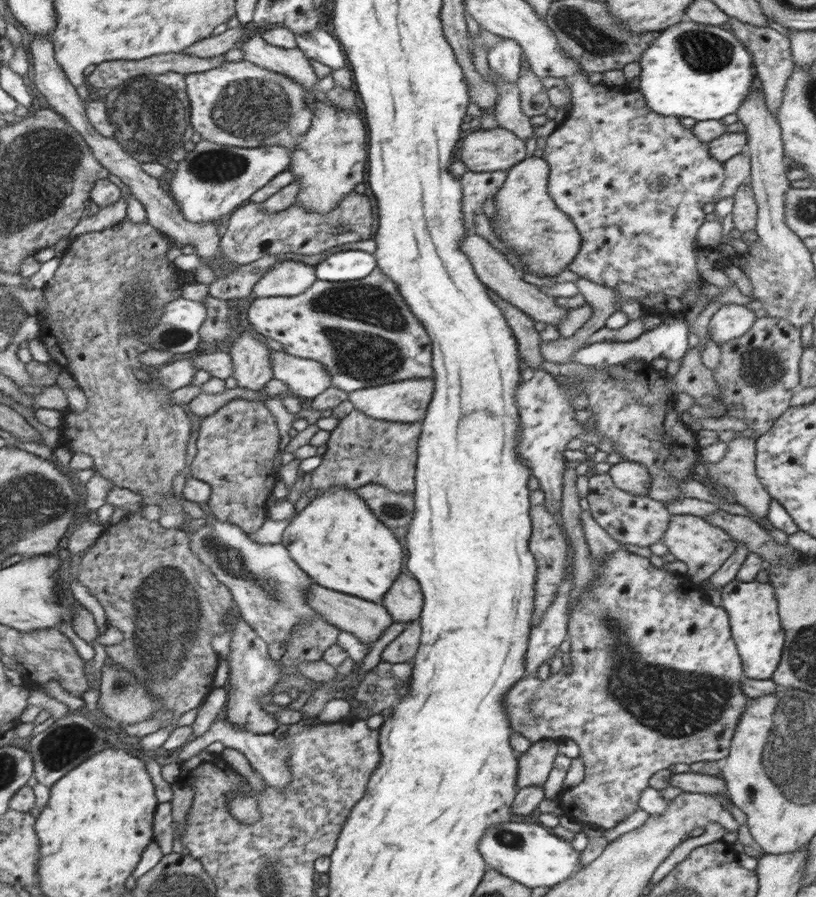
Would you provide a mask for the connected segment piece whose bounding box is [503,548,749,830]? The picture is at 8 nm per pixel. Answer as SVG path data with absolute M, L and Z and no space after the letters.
M617 549L614 553L606 556L606 559L600 565L593 565L593 560L590 556L590 560L592 563L592 569L594 570L594 578L589 582L589 586L587 586L587 592L583 592L581 596L579 596L579 602L577 602L577 606L571 610L571 616L569 617L569 635L571 647L569 648L569 662L570 662L570 671L566 673L566 670L562 666L556 673L550 673L544 680L537 679L536 676L528 676L527 678L522 678L519 680L506 694L504 694L504 707L505 714L507 715L507 722L511 723L511 728L515 729L517 734L524 736L527 740L530 740L532 743L537 742L541 739L556 739L558 741L562 740L573 740L575 744L577 744L579 748L578 757L583 761L584 766L584 777L579 784L575 786L564 788L557 800L560 803L560 809L562 812L562 816L568 818L569 820L582 822L589 822L589 824L595 824L595 826L599 828L613 828L619 820L623 820L625 816L631 814L638 807L638 798L641 796L641 792L643 789L646 789L647 780L649 780L649 776L653 774L653 772L657 772L657 770L663 770L663 768L667 768L671 766L671 764L693 764L693 762L697 762L699 760L715 760L721 763L721 760L727 756L730 748L730 742L732 741L733 734L735 732L735 726L738 725L739 718L742 717L743 709L748 705L748 697L743 694L743 690L741 689L740 682L743 681L743 670L742 670L742 662L738 656L738 650L735 647L735 642L733 636L730 634L730 624L729 619L725 611L722 610L721 607L712 606L704 592L700 589L700 587L696 584L693 584L689 581L688 578L679 575L679 574L667 574L667 572L663 572L661 568L655 568L655 566L651 566L649 562L647 562L647 558L638 556L637 554L633 554L628 552L626 549Z

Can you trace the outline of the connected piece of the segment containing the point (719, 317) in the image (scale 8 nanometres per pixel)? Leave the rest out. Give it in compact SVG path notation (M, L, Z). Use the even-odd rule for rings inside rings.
M725 304L715 310L709 319L708 336L719 347L748 332L756 320L754 312L745 305Z

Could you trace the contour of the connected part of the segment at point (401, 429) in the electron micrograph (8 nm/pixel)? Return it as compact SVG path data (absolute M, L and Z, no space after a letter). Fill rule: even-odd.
M353 409L329 432L327 452L323 455L321 466L310 472L310 489L322 492L345 485L355 490L363 485L379 483L392 491L413 494L421 428L420 421L405 423L372 419Z

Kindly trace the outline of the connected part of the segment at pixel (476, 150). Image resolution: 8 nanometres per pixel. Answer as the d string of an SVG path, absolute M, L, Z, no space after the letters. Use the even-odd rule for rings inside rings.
M496 127L491 130L475 128L469 130L467 137L463 138L463 143L459 146L459 159L467 171L475 173L505 171L518 165L525 159L525 142L519 139L514 132Z

